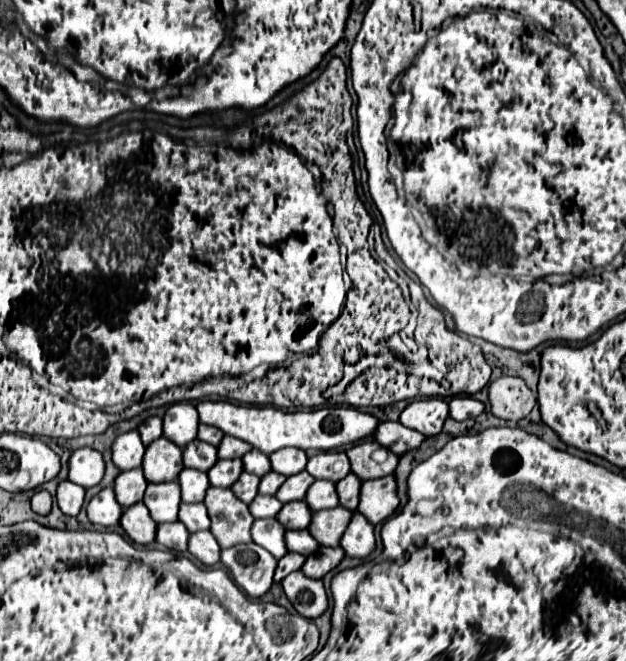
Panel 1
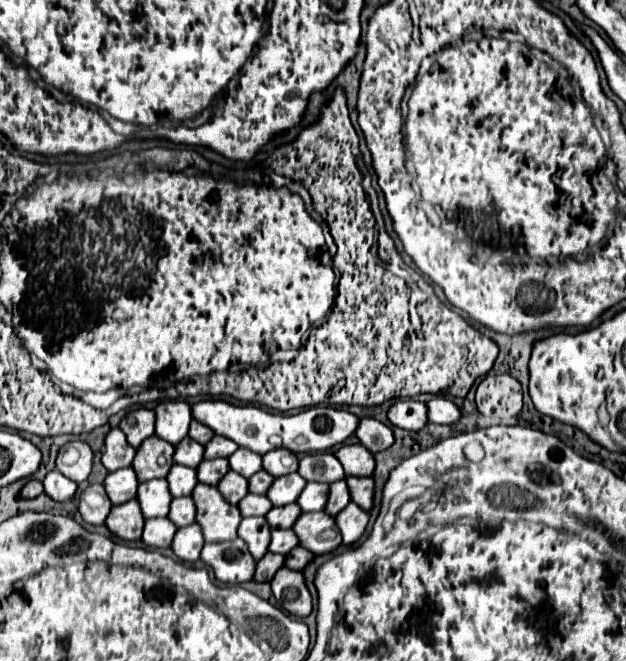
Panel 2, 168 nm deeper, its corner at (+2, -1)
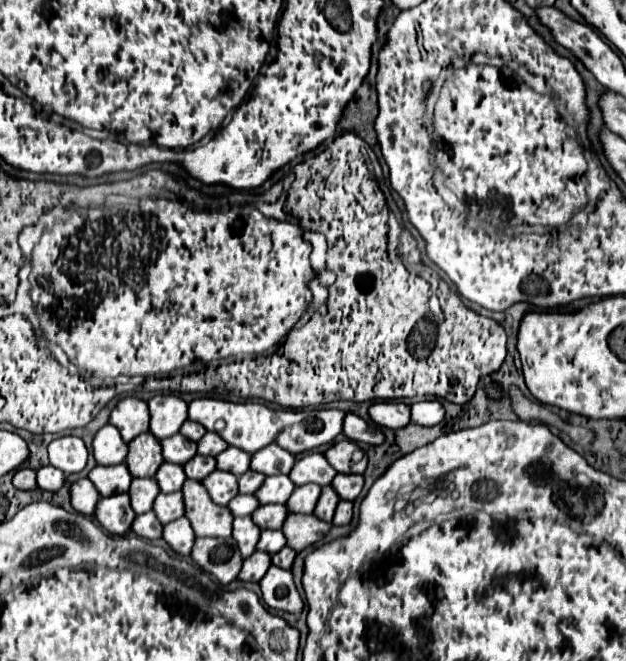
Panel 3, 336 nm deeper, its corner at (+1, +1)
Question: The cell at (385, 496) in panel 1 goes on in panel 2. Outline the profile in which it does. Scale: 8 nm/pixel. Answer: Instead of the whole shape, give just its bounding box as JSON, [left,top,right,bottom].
[344,476,374,510]

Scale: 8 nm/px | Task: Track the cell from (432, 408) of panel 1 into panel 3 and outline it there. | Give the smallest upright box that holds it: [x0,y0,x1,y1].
[369,402,411,430]

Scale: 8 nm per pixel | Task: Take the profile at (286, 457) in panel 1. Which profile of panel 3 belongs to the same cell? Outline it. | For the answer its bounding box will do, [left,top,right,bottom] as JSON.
[251,444,295,476]

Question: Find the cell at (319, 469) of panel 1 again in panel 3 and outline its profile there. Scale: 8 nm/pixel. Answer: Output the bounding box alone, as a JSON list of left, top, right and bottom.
[289,452,337,486]

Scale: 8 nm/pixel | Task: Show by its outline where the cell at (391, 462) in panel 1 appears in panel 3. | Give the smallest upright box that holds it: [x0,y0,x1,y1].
[325,440,367,474]

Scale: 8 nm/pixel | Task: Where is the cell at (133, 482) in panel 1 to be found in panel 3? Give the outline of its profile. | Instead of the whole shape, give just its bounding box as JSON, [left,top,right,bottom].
[89,464,133,496]

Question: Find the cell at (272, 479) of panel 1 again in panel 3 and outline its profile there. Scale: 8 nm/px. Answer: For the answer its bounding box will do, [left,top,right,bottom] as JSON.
[239,470,265,494]

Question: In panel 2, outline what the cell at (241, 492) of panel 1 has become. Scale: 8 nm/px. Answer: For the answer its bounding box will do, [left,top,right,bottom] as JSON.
[218,472,248,504]

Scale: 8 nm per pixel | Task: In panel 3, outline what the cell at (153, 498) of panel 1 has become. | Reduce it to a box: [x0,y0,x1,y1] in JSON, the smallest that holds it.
[129,478,161,514]

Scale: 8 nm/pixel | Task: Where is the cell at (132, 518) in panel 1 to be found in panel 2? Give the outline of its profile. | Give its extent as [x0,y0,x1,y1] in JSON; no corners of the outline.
[106,500,144,540]

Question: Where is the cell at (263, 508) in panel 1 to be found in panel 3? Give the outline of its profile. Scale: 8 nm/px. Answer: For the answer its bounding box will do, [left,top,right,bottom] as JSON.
[229,496,259,516]

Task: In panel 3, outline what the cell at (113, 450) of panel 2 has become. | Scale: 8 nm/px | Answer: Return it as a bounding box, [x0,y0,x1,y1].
[93,424,129,466]

